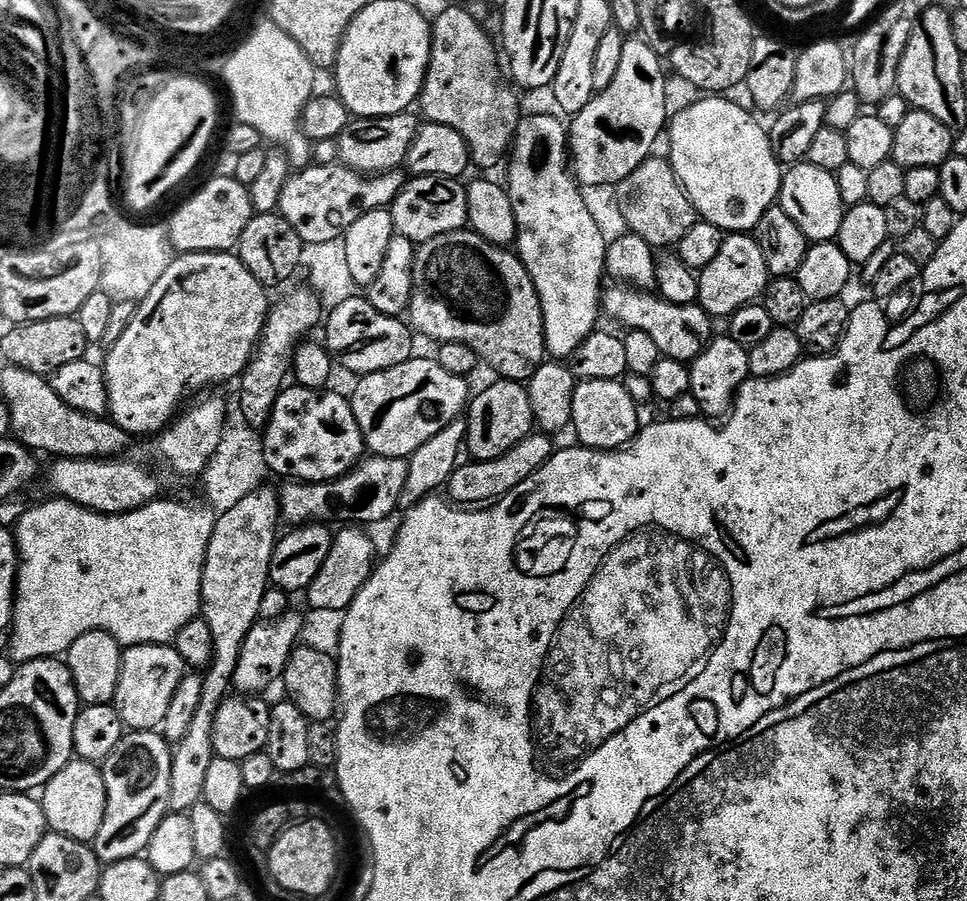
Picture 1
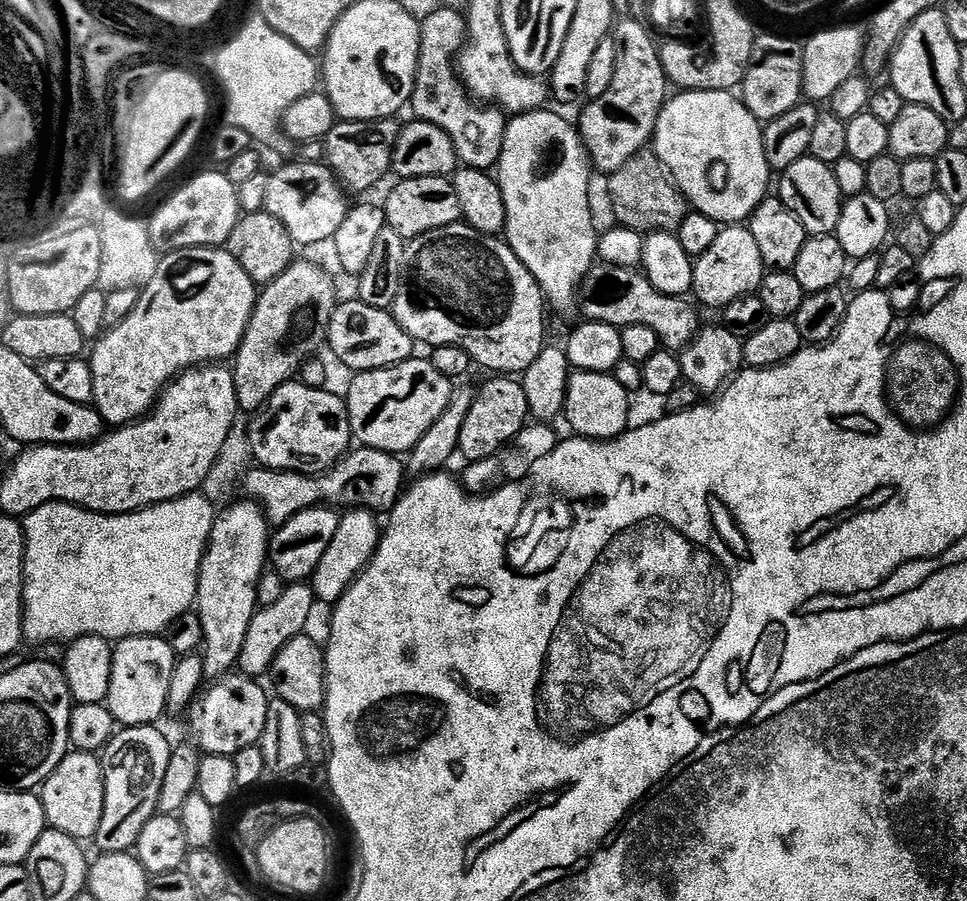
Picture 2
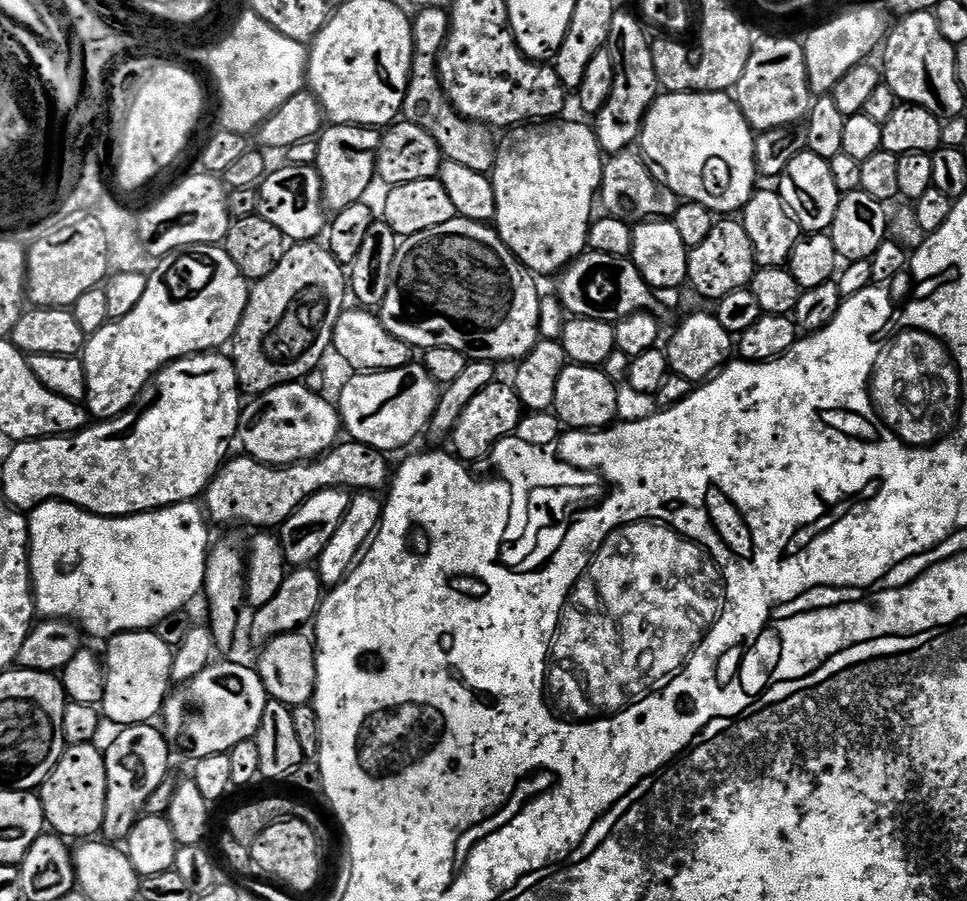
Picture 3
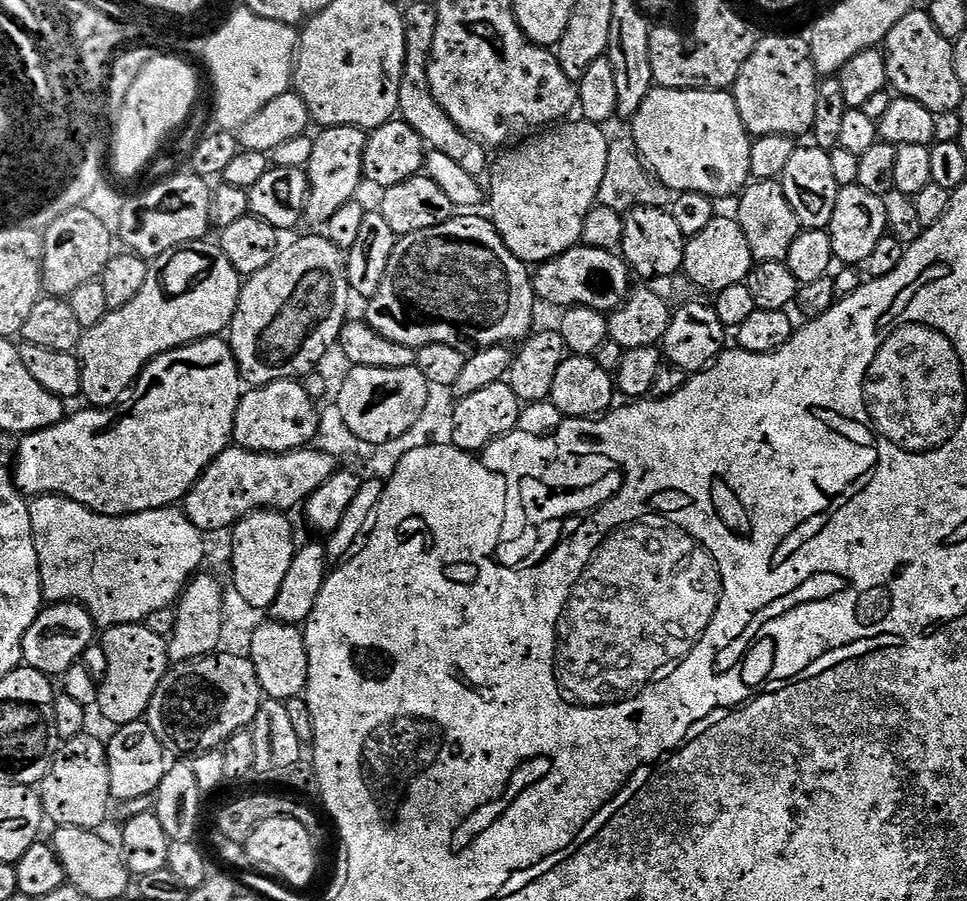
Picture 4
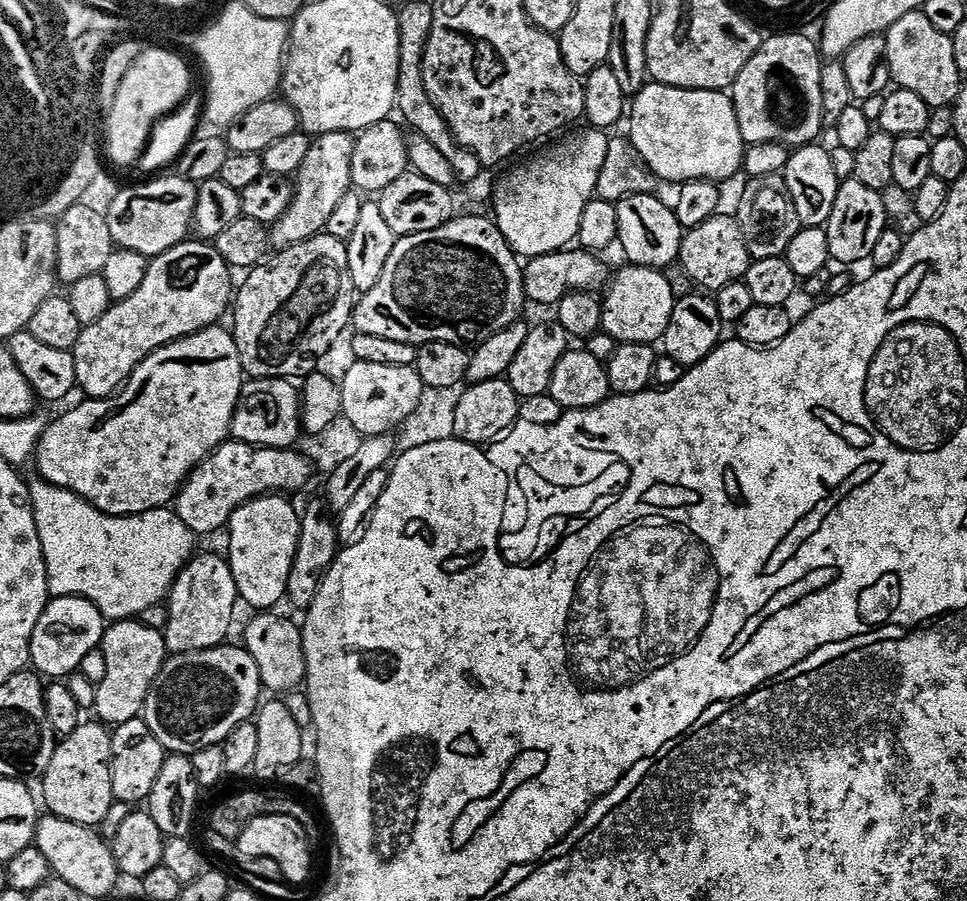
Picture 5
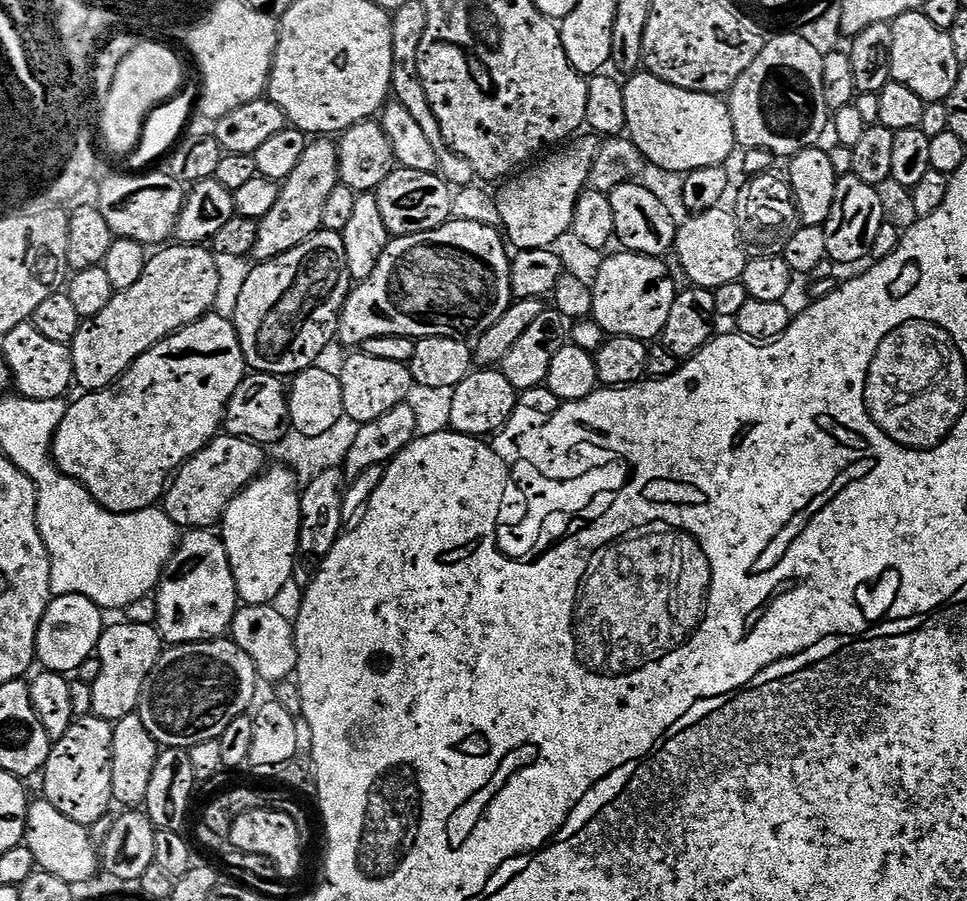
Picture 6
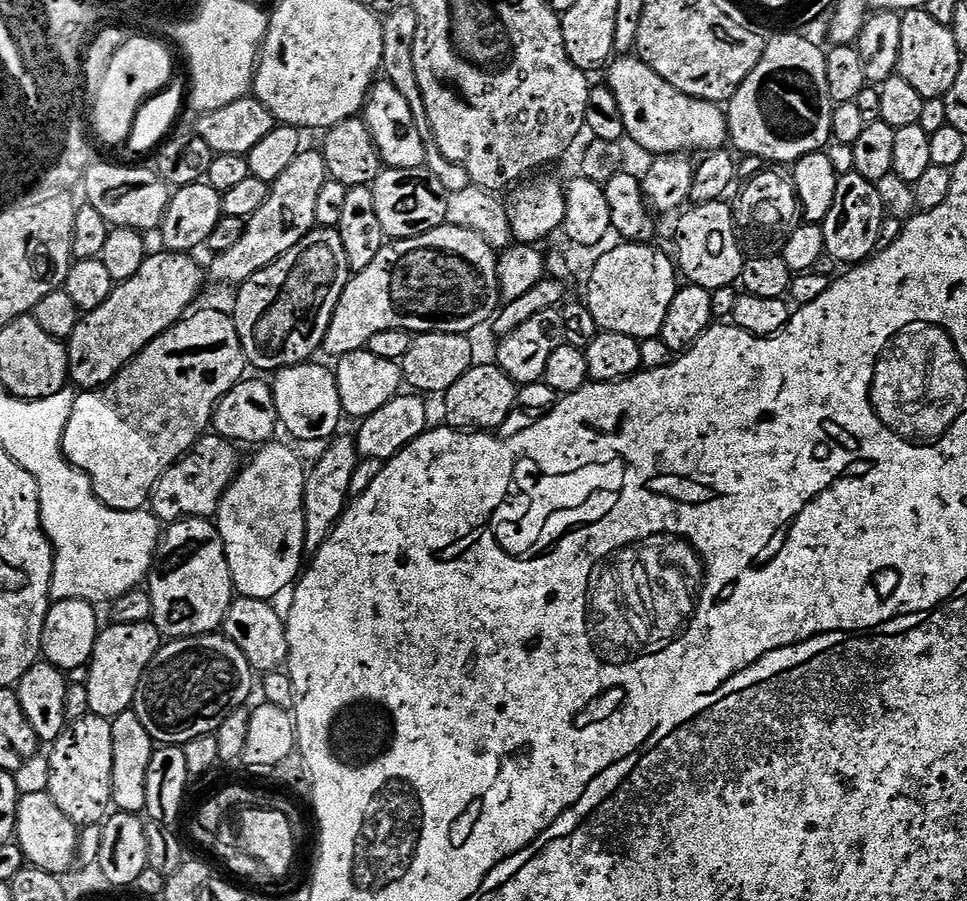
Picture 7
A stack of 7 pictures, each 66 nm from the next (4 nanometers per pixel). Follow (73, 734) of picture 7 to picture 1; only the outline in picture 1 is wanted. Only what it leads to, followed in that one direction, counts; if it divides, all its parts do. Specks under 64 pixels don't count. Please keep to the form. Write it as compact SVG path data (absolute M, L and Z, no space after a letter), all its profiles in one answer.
M73 758L65 768L58 770L58 774L54 774L54 778L48 780L38 799L51 831L84 845L91 845L106 812L104 773L91 760Z

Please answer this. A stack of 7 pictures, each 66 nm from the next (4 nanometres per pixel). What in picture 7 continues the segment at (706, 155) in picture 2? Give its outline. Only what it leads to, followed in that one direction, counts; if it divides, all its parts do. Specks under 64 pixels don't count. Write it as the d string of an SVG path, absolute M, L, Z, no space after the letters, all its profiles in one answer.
M632 54L613 59L607 72L606 84L618 102L618 110L622 110L627 139L632 139L638 147L656 152L652 154L688 154L684 152L691 148L697 148L700 154L709 154L729 143L728 117L719 103L695 100L674 90L670 82L654 74L650 66Z

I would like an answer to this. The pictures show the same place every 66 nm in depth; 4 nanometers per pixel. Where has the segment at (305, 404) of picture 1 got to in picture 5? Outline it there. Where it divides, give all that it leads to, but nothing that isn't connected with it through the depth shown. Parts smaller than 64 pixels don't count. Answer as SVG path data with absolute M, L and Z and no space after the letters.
M249 379L240 393L240 401L234 410L231 439L256 448L287 448L301 439L301 393L291 379L254 380Z

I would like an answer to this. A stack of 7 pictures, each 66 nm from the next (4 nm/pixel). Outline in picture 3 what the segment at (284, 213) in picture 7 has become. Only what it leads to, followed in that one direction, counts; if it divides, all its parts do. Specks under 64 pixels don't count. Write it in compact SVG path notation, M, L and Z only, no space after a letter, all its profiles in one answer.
M332 124L320 133L317 144L315 170L320 175L324 191L324 207L337 214L351 204L365 199L372 180L377 179L376 151L380 148L381 133L375 128L363 128L361 124Z

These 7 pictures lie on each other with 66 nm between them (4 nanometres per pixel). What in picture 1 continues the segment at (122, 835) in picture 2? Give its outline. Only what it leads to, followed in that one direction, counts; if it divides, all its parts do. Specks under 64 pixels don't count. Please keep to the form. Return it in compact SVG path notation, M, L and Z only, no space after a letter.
M129 731L102 762L106 782L106 812L90 845L101 865L139 857L169 811L173 749L159 731Z

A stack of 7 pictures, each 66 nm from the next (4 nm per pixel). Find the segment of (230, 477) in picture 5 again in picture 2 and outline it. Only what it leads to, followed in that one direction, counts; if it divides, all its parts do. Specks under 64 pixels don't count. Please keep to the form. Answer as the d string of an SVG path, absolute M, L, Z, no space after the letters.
M356 446L329 471L305 474L252 466L243 473L242 485L243 495L263 508L269 525L279 526L300 511L321 506L331 506L336 510L367 510L373 514L387 513L402 495L404 476L406 468L399 455Z

